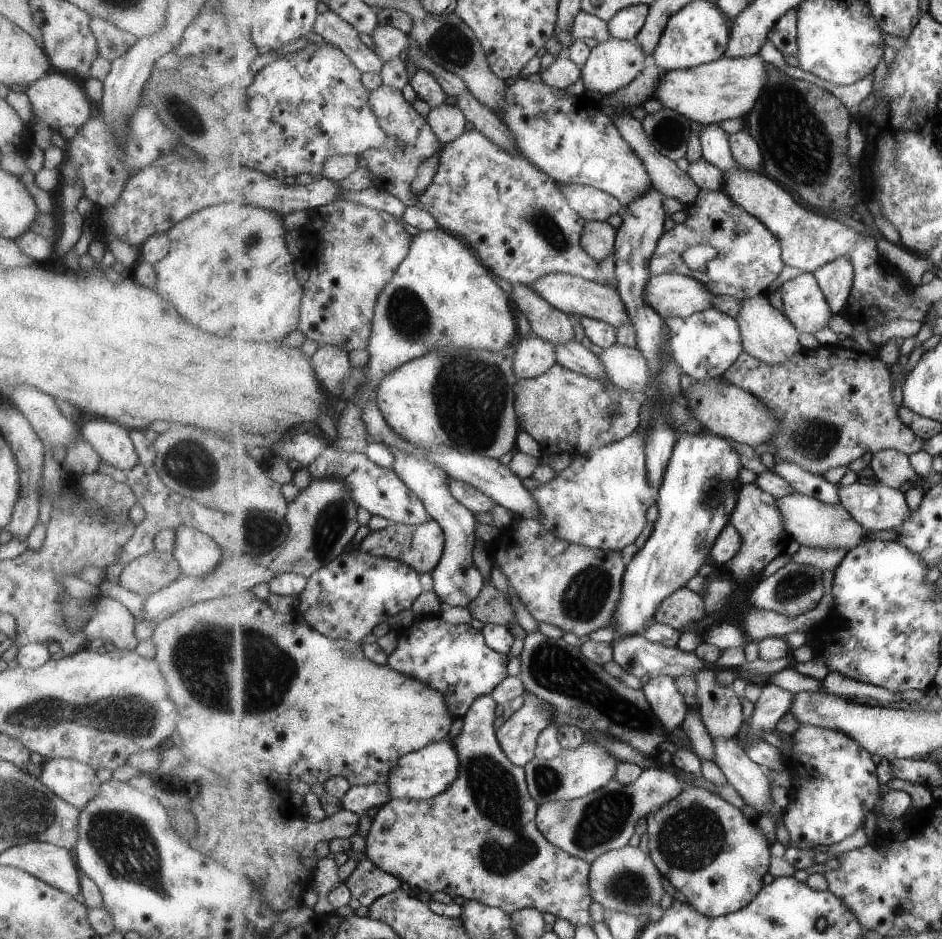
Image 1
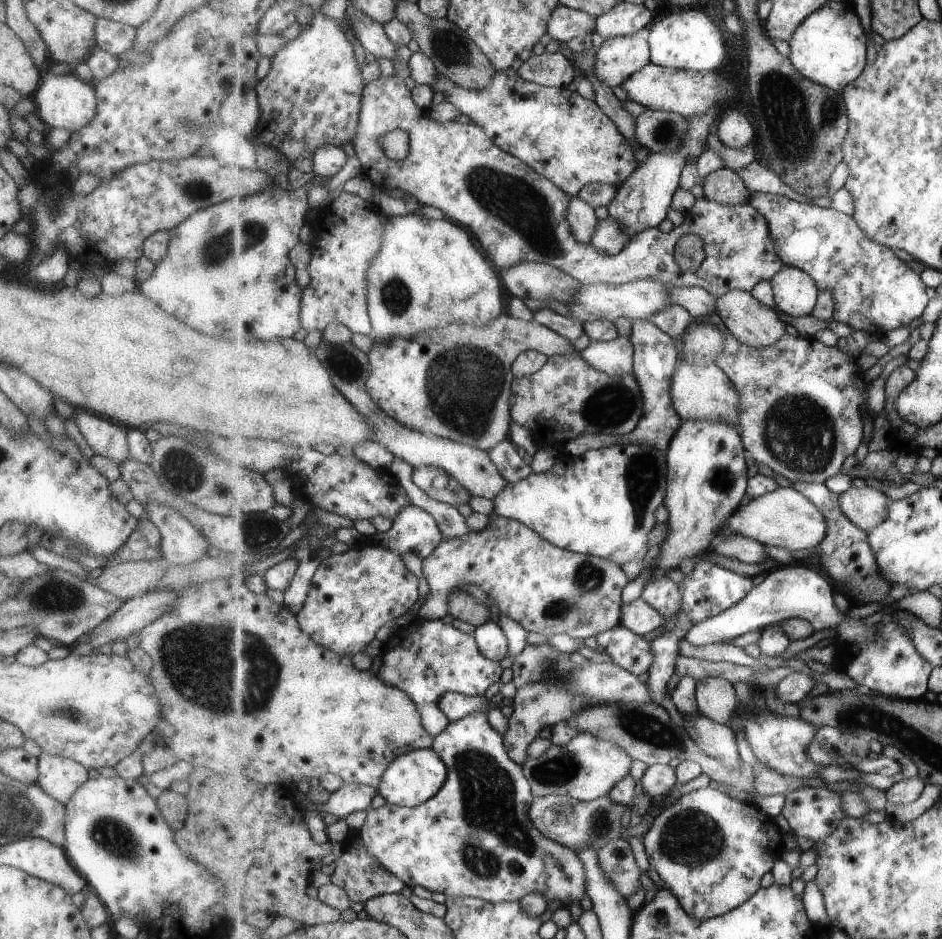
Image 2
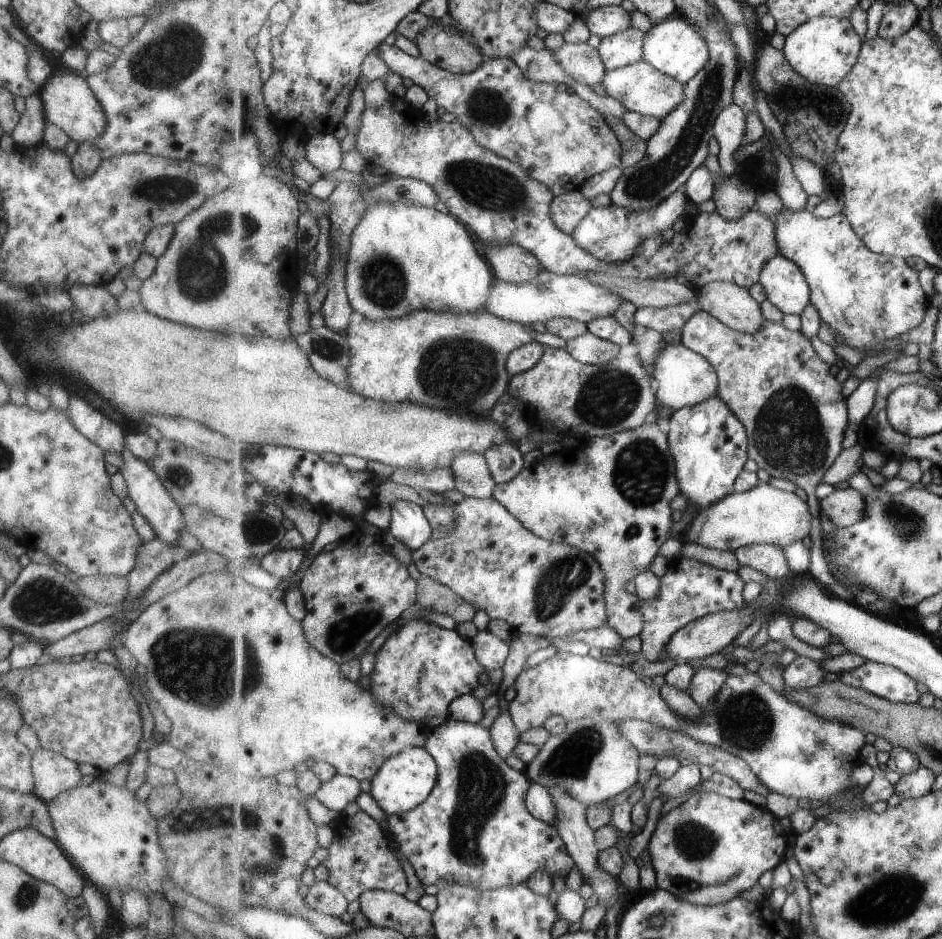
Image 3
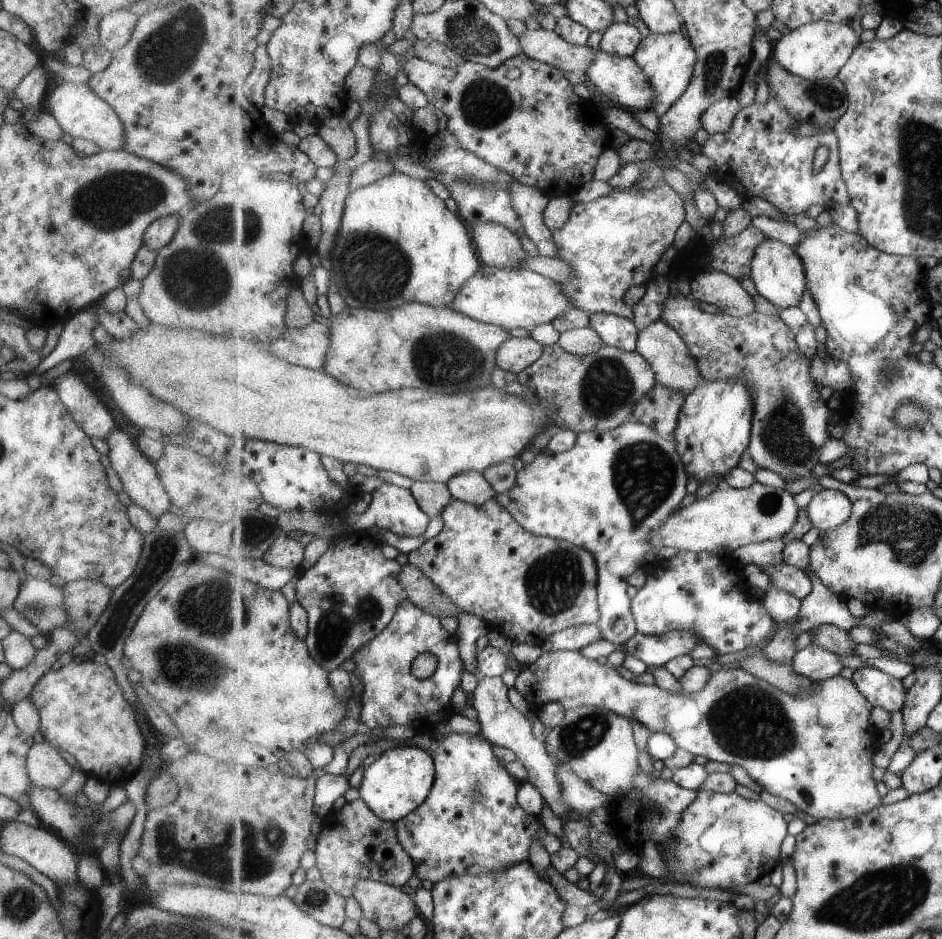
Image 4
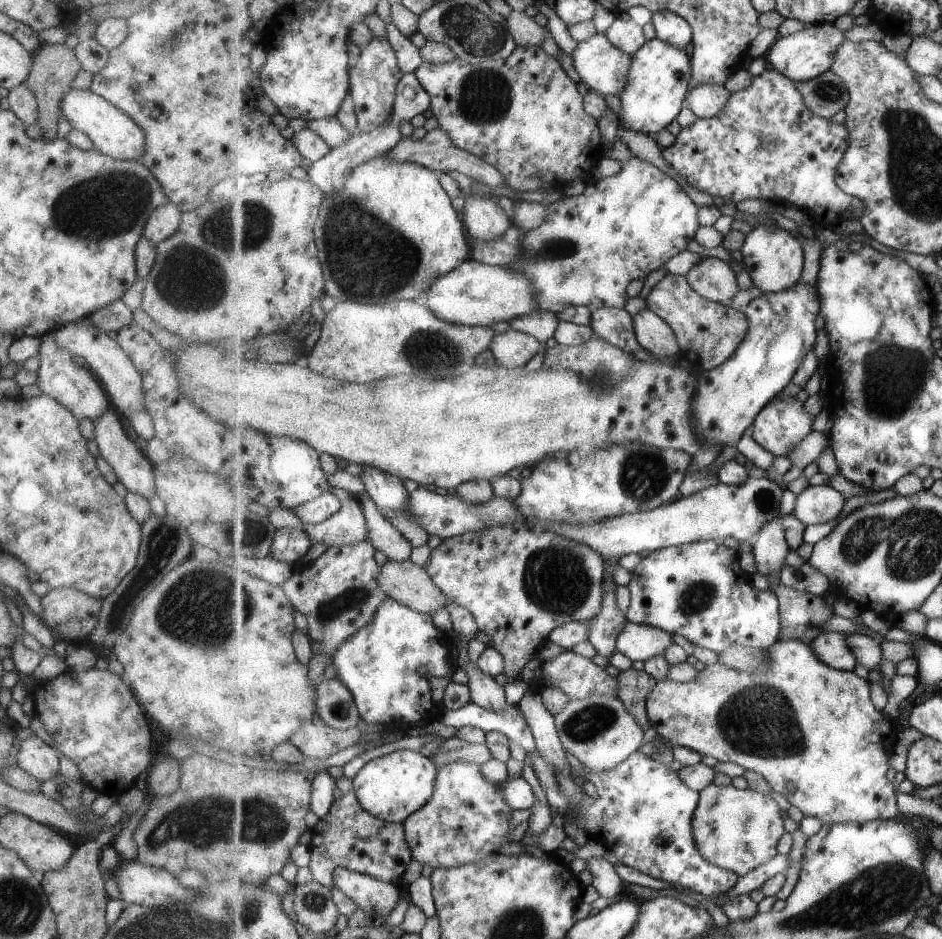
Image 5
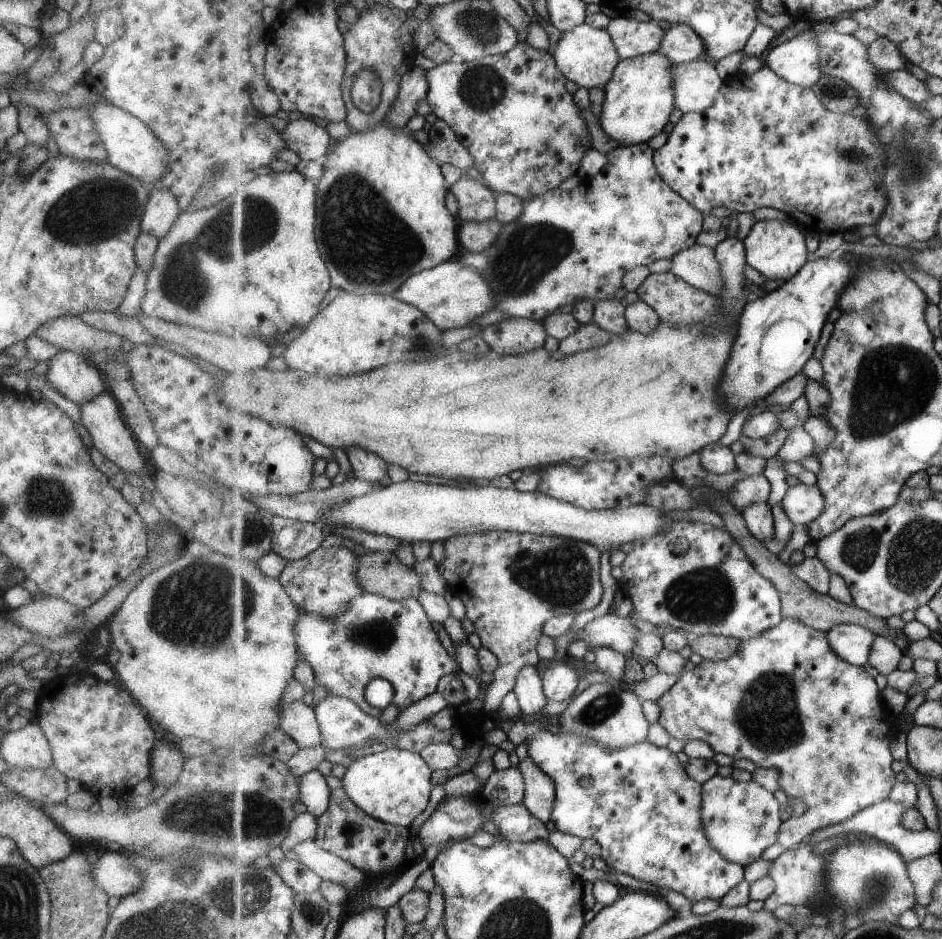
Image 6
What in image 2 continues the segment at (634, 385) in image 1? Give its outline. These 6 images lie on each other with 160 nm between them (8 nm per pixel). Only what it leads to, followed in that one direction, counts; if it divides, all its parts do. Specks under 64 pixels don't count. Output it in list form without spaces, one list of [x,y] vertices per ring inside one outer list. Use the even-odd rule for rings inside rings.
[[[619,336],[612,341],[591,340],[581,356],[597,370],[613,376],[634,372],[634,346],[627,337]]]

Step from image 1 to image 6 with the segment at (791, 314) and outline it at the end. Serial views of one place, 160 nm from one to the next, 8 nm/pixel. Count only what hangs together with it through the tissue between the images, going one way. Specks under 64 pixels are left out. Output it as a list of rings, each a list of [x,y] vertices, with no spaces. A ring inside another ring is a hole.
[[[794,220],[757,221],[744,238],[746,262],[757,270],[764,280],[777,280],[782,284],[790,281],[811,260],[811,253],[805,242],[805,232],[802,232],[800,227]]]

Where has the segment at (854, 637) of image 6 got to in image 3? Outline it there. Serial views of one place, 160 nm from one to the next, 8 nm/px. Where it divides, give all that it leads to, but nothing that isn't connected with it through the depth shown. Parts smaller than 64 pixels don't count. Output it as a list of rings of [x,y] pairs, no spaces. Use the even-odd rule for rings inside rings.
[[[798,655],[784,669],[783,684],[794,689],[811,688],[823,682],[827,674],[819,662],[809,657]]]

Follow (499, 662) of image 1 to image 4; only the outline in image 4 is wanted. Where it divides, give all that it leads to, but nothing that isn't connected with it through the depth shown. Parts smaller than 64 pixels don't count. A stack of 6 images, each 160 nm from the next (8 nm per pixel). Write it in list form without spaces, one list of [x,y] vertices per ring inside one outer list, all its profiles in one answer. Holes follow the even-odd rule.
[[[411,599],[404,600],[389,626],[353,656],[363,684],[360,701],[362,727],[380,729],[403,724],[411,726],[416,733],[433,732],[455,710],[452,698],[463,678],[460,651],[457,636],[445,630],[438,616],[417,606]],[[423,652],[435,654],[439,658],[439,668],[433,676],[419,680],[413,676],[411,664]]]

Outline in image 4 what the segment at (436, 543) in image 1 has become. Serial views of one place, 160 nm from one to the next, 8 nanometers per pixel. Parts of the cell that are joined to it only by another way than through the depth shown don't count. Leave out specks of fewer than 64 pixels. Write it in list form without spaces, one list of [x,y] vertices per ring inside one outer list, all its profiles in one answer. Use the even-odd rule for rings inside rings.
[[[383,482],[373,492],[374,499],[363,514],[353,514],[348,520],[351,524],[348,533],[371,531],[372,529],[387,529],[402,537],[418,537],[427,532],[430,516],[419,506],[416,495],[411,490]]]

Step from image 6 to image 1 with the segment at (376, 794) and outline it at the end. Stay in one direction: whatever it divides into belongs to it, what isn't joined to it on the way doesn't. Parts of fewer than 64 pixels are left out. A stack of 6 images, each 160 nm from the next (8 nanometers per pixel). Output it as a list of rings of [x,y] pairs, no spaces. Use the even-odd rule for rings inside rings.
[[[448,738],[438,742],[430,743],[420,750],[411,752],[400,759],[399,764],[393,768],[389,776],[389,790],[393,799],[403,800],[430,800],[445,793],[453,782],[457,781],[460,774],[460,755],[456,747]]]

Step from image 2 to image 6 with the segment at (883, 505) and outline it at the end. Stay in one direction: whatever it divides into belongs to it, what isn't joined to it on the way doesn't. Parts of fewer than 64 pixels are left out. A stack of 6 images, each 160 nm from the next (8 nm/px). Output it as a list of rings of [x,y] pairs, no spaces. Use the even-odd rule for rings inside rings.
[[[799,483],[788,490],[781,504],[789,518],[801,527],[821,516],[826,507],[826,498],[819,485]]]

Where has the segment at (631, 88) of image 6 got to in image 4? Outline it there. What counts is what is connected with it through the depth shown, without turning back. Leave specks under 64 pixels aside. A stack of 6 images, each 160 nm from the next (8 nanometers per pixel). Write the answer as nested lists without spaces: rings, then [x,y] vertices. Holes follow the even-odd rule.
[[[650,32],[640,44],[640,49],[634,54],[639,66],[649,75],[652,85],[658,92],[653,110],[660,118],[668,112],[670,106],[688,89],[692,81],[698,61],[698,52],[693,41],[685,33],[659,34]]]

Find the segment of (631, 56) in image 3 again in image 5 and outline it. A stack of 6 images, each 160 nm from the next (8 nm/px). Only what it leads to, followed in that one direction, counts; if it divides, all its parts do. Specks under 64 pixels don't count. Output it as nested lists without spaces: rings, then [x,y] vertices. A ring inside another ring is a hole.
[[[623,15],[616,16],[605,33],[619,50],[630,55],[634,55],[648,41],[645,40],[643,26]]]

